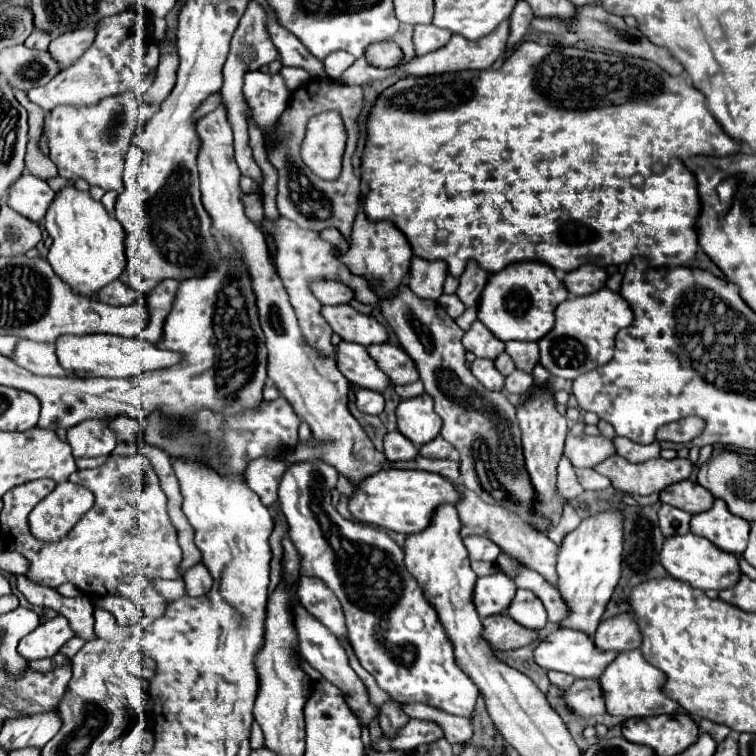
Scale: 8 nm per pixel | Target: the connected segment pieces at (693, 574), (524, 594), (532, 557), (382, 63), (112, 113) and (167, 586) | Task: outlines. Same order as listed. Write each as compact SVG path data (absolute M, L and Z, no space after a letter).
M693 533L675 535L675 537L665 539L663 551L661 551L661 561L663 561L663 567L669 571L669 575L673 579L687 581L691 587L697 587L697 589L703 589L703 591L707 591L707 589L715 589L715 591L729 589L741 577L739 555L721 551L719 547L711 545L711 541L697 537Z
M517 589L517 595L513 597L507 613L529 629L543 629L547 623L547 611L543 609L543 603L527 589Z
M459 485L459 491L463 493L463 501L457 505L459 511L459 519L461 519L461 537L487 537L489 541L493 541L495 545L499 545L499 549L503 553L507 553L511 559L515 559L521 567L533 569L539 575L545 577L545 581L549 581L551 585L557 585L559 575L557 575L557 545L545 535L545 533L537 533L535 529L531 529L525 521L521 521L519 517L515 517L513 513L505 511L503 507L493 507L483 503L473 491L465 489L463 485Z
M393 41L373 43L365 51L365 59L367 59L367 63L371 63L375 67L389 69L389 67L397 67L403 61L403 51Z
M125 89L115 97L105 97L97 105L83 105L83 109L71 109L71 105L55 107L45 117L45 133L49 137L49 159L57 165L59 175L77 181L85 179L89 185L97 185L105 191L123 189L123 155L131 147L135 133L147 123L139 113L141 97L133 89Z
M183 579L155 581L155 589L157 589L157 591L159 591L167 601L175 601L175 599L187 595L187 593L183 593Z

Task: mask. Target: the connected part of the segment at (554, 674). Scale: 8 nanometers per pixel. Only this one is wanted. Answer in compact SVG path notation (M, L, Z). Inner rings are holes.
M549 671L547 675L549 675L551 683L555 683L555 685L557 685L557 687L561 687L561 689L571 687L571 685L573 685L573 681L575 681L575 677L571 677L571 675L567 675L567 673L559 673L559 671Z

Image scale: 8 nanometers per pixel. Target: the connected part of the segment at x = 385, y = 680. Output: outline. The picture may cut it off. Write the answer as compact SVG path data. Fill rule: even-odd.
M323 461L293 463L279 485L279 505L289 523L289 539L299 549L301 567L299 573L305 577L321 579L341 601L349 641L361 665L375 677L377 685L385 689L397 703L425 703L451 715L471 719L479 691L471 679L457 667L453 647L445 637L435 609L427 603L415 577L405 569L403 549L383 531L371 525L349 521L337 513L331 503L329 491L335 487L339 473ZM421 619L423 627L411 627L407 621Z

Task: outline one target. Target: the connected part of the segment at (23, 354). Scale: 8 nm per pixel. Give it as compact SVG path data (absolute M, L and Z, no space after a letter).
M21 339L13 361L21 365L23 369L35 373L35 375L45 375L45 377L77 377L75 373L67 373L55 357L55 345L45 345L45 343L35 343Z

